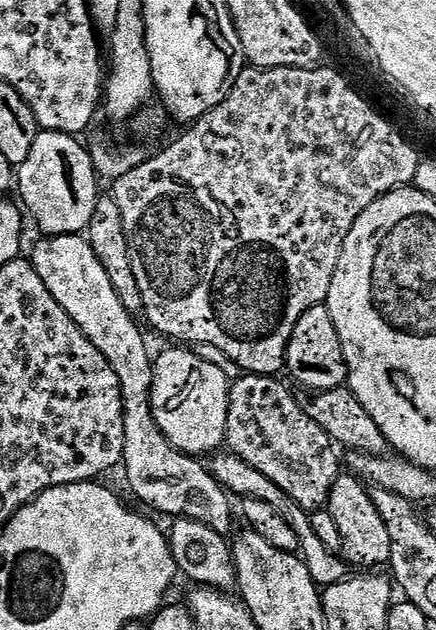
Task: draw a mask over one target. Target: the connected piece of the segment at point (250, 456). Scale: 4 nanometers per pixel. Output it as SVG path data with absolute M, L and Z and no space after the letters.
M241 374L238 377L238 380L232 381L229 390L227 430L225 431L225 444L228 451L243 458L243 462L255 466L255 470L267 474L267 478L271 478L271 482L275 482L279 490L284 490L285 493L291 494L291 498L295 498L295 502L304 512L312 514L322 511L329 503L329 495L337 477L343 472L343 456L340 456L342 453L338 445L334 444L333 439L316 422L311 422L307 414L303 414L296 395L292 391L289 393L280 384L280 379L252 374Z

